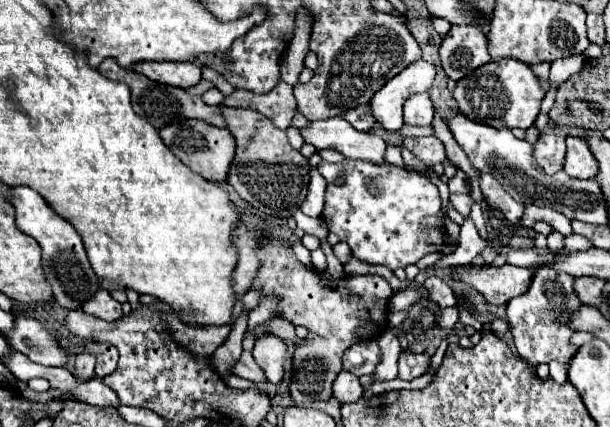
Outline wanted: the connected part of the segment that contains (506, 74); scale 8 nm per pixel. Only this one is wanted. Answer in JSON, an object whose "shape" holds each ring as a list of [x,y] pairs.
{"shape":[[[503,58],[499,62],[489,62],[479,66],[465,78],[461,78],[453,90],[453,98],[459,106],[459,112],[469,120],[483,122],[493,128],[529,128],[533,126],[539,104],[549,90],[549,84],[539,84],[537,76],[525,62]]]}

